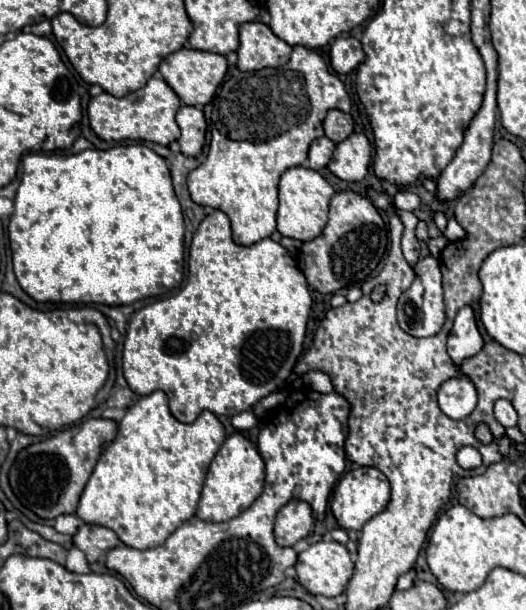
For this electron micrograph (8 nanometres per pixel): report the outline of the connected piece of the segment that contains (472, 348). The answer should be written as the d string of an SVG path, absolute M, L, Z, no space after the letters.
M463 307L453 323L453 329L447 339L447 353L455 363L461 363L469 357L475 357L483 349L483 339L479 335L473 309Z

